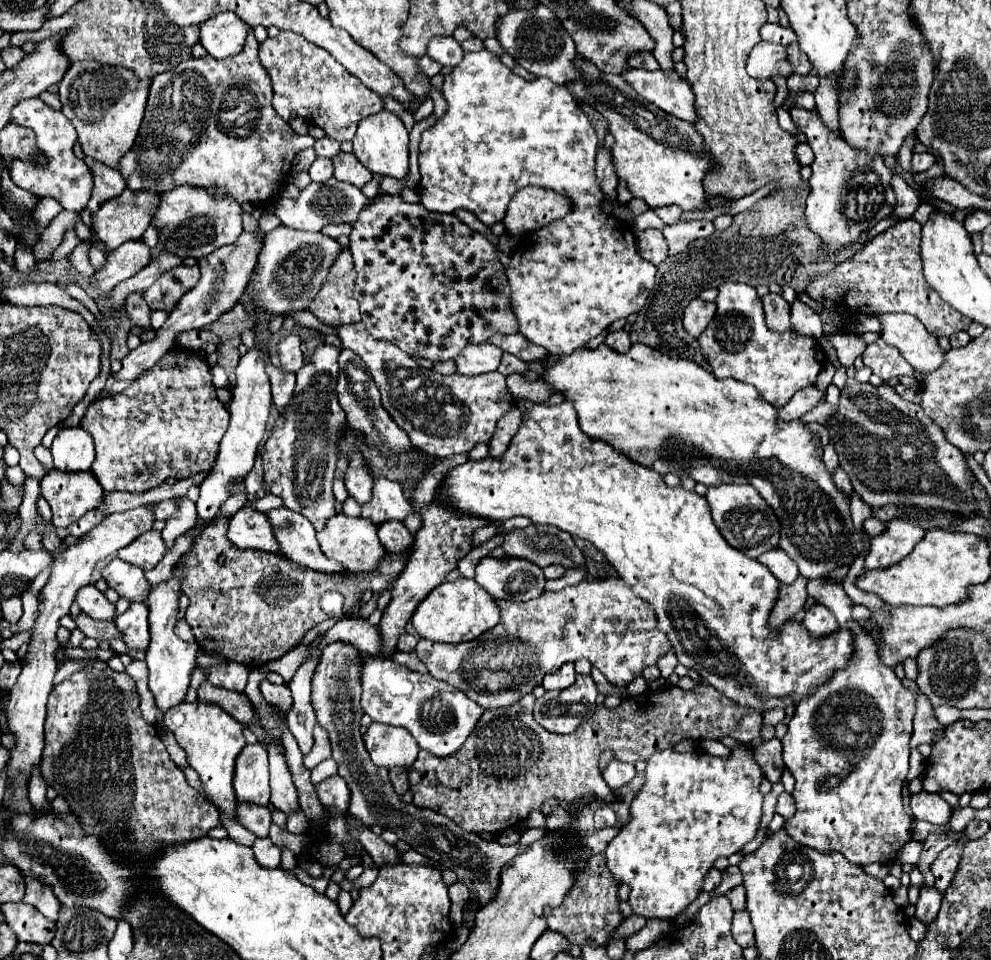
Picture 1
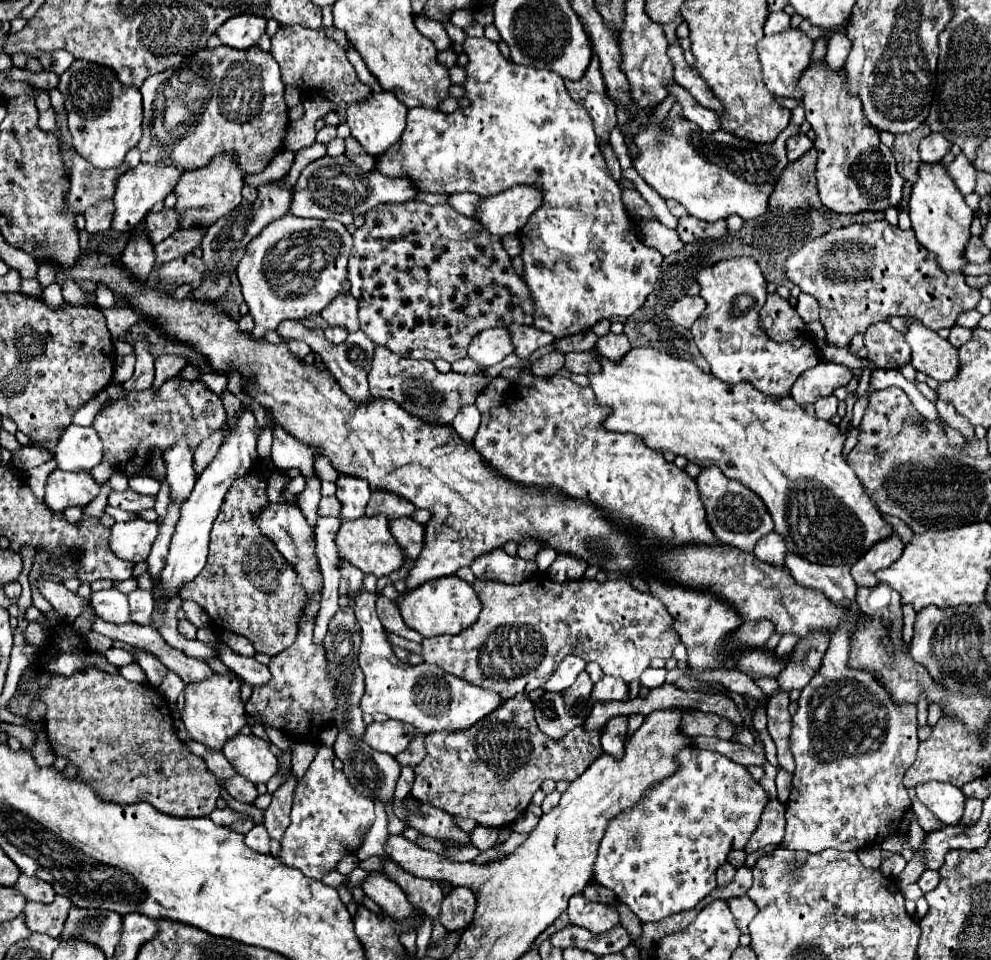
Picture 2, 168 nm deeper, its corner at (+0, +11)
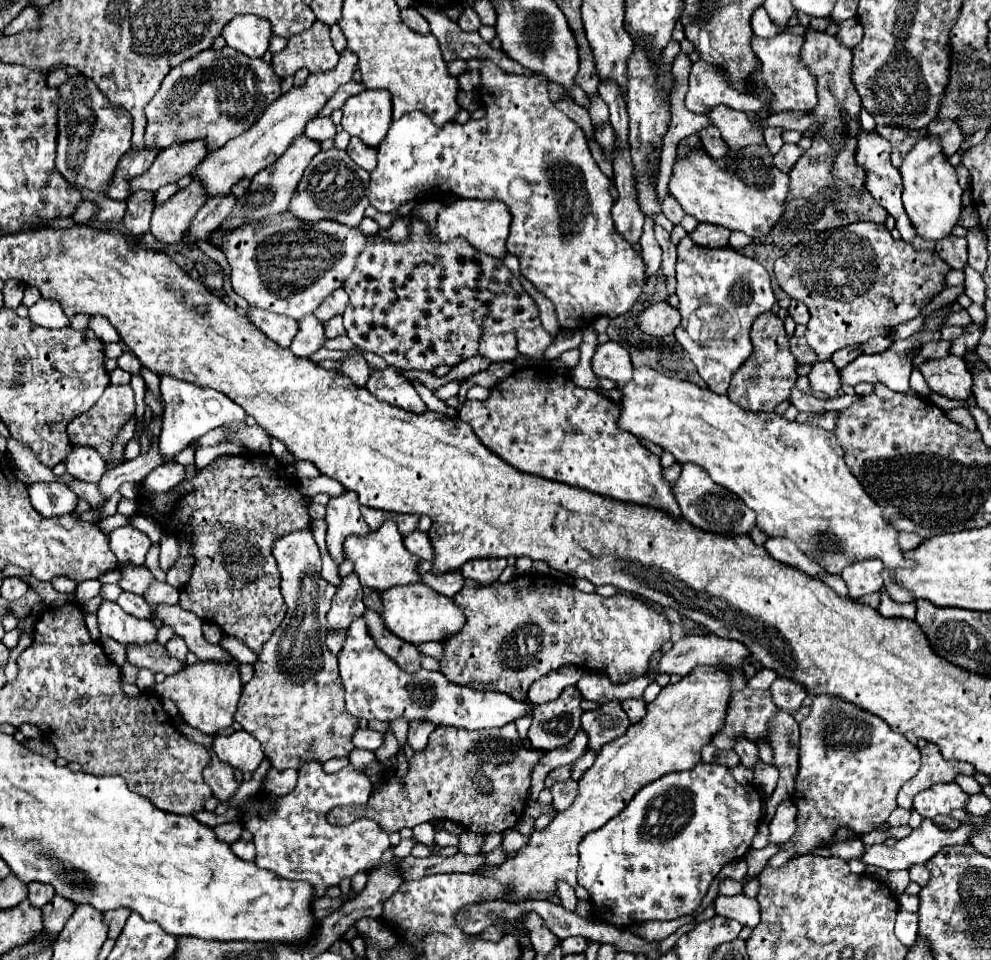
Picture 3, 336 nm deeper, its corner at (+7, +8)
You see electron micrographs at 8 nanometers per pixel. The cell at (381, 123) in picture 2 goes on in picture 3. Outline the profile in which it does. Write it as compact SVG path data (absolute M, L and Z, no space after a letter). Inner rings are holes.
M366 89L350 97L342 111L342 127L370 147L380 145L392 123L392 101L384 89Z

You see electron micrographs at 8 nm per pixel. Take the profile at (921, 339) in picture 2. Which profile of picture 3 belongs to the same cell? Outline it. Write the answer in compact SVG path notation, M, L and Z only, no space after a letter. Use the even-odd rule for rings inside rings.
M948 355L926 361L918 369L934 393L956 401L966 401L972 397L972 375L962 357Z

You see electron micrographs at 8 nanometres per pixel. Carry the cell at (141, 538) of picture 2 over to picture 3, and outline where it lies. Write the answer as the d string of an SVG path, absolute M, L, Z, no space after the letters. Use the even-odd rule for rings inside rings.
M126 525L120 529L114 529L110 535L110 549L114 551L114 555L118 557L120 563L134 563L134 565L142 565L146 559L146 553L150 549L150 539L146 533Z

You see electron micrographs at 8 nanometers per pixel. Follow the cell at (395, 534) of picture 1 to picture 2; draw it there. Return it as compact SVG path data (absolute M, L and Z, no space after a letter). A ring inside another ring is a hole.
M405 516L405 518L391 520L389 528L391 528L393 538L401 546L401 550L405 554L405 560L415 560L419 556L419 552L421 552L421 546L423 546L423 530L425 530L425 526L421 526L413 518Z

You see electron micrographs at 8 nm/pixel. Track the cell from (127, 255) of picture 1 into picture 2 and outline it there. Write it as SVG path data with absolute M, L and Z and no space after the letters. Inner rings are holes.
M165 208L159 214L149 212L145 216L145 230L147 230L149 242L153 244L159 244L161 240L169 238L177 228L179 228L179 216L173 208Z

